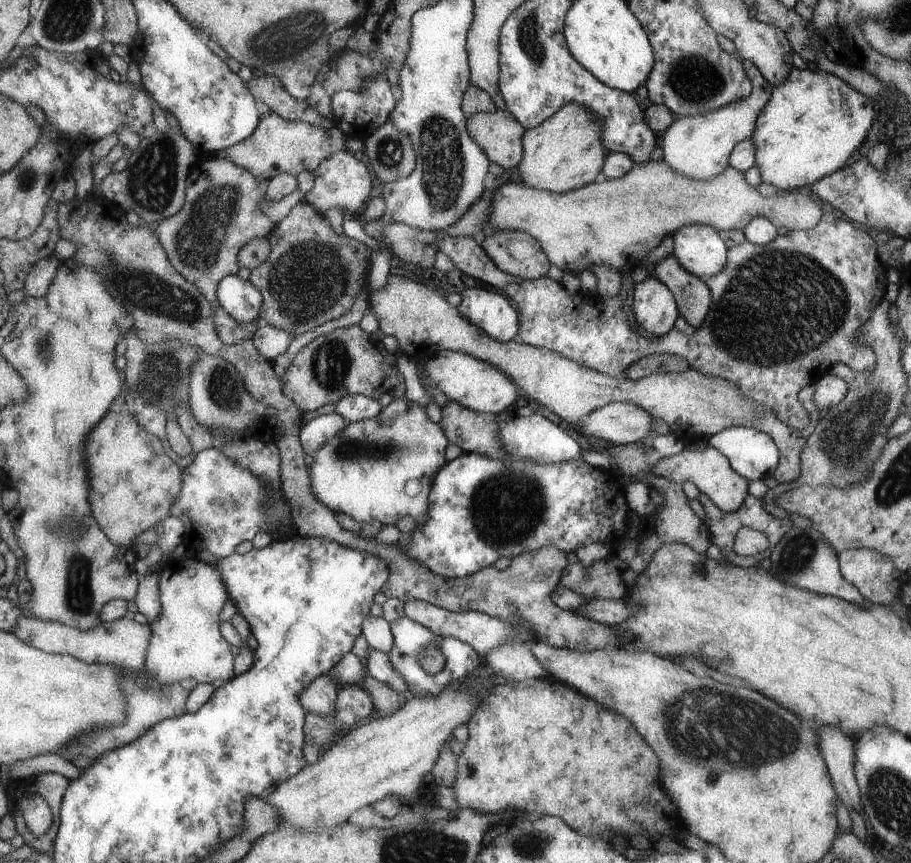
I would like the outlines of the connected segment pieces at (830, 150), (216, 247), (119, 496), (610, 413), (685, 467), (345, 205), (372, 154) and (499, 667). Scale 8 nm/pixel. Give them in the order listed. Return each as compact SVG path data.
M813 65L804 70L792 67L784 82L773 87L772 98L758 115L751 136L755 146L754 166L759 168L761 182L767 182L782 190L802 190L803 186L810 188L814 180L820 180L838 171L848 160L848 156L864 142L874 116L876 102L848 86L838 76L820 71Z
M216 157L211 160L198 160L187 176L184 206L175 215L165 218L153 226L161 245L168 253L169 260L173 263L174 268L177 268L177 272L194 284L208 299L208 302L213 305L217 335L227 345L250 340L261 325L258 319L250 323L238 322L233 316L230 316L229 312L226 312L217 297L218 286L226 277L236 275L240 270L240 261L237 256L240 254L241 248L249 240L268 236L269 232L276 226L274 220L270 216L266 216L266 212L261 208L261 204L268 198L268 194L267 190L260 188L260 182L262 179L255 177L254 172L242 165L234 164L234 161Z
M128 411L107 414L90 433L85 452L91 481L91 501L95 515L109 537L119 545L133 546L135 538L145 530L154 528L172 515L172 508L183 490L182 468L165 451L164 442L140 427L136 416Z
M616 401L586 415L577 428L580 434L592 436L594 440L626 446L652 434L652 420L654 417L642 407Z
M707 446L703 450L686 450L677 455L663 457L653 464L653 475L669 481L693 482L701 493L710 497L713 506L726 512L737 511L743 506L749 496L749 480L734 470L727 456L724 456L717 448Z
M349 150L338 151L329 159L324 160L314 172L315 185L305 194L304 201L313 204L319 213L325 214L332 207L342 207L348 215L358 212L372 192L372 176L368 167L356 160Z
M392 120L378 127L372 135L364 138L364 141L366 142L366 148L363 149L363 152L372 164L375 176L382 182L385 182L385 184L394 183L413 174L417 164L416 149L413 147L410 137L398 130Z
M509 641L486 655L483 664L490 665L497 678L506 682L514 683L550 676L530 648L528 643Z

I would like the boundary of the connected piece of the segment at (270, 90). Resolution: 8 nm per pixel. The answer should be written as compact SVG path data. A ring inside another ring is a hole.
M266 74L262 77L252 77L247 83L250 85L250 92L253 92L253 95L263 102L265 109L278 113L278 116L325 129L334 127L332 120L325 119L308 102L292 96L276 75Z

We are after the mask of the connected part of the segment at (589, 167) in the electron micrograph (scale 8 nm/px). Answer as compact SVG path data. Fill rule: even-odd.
M572 101L560 107L549 119L546 119L536 128L526 129L524 156L514 172L518 182L522 182L530 188L547 190L553 193L576 191L594 183L594 178L603 170L606 160L608 160L608 154L610 152L606 148L606 144L603 144L601 126L597 123L597 116L584 105Z

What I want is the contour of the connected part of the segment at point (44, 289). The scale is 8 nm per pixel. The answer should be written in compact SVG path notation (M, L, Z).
M57 257L35 261L32 272L29 274L26 294L34 298L45 297L49 294L54 281L57 279L63 262Z

